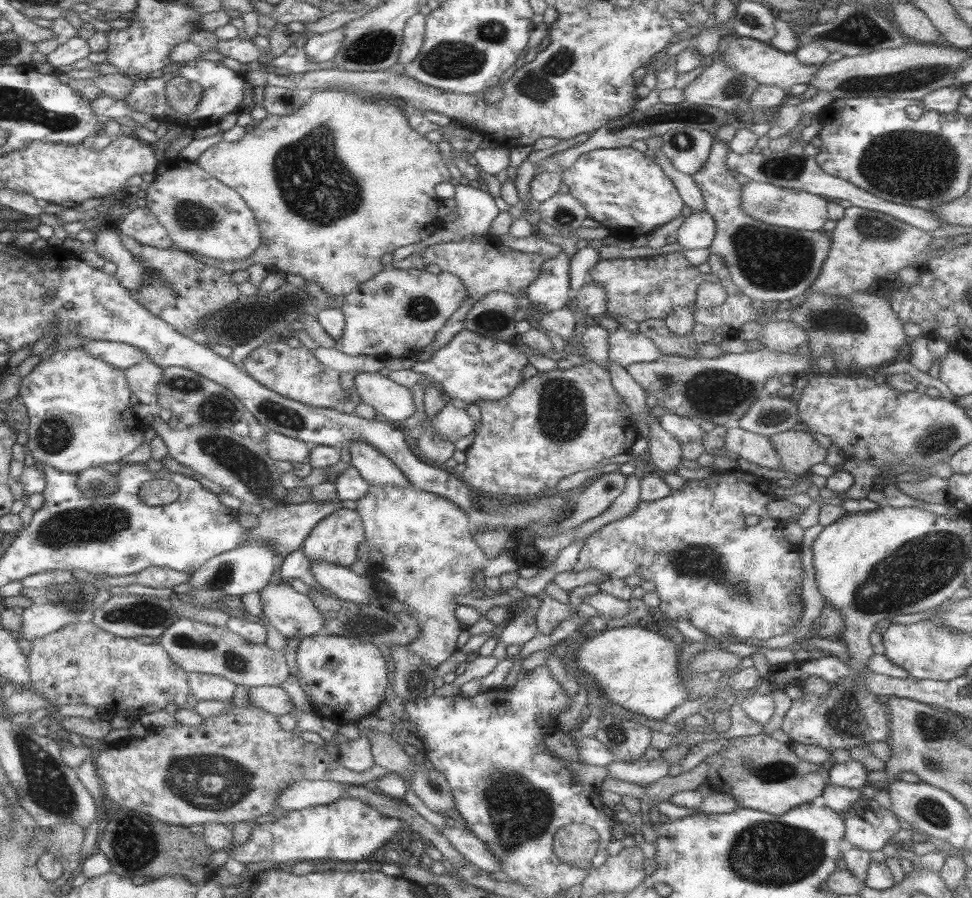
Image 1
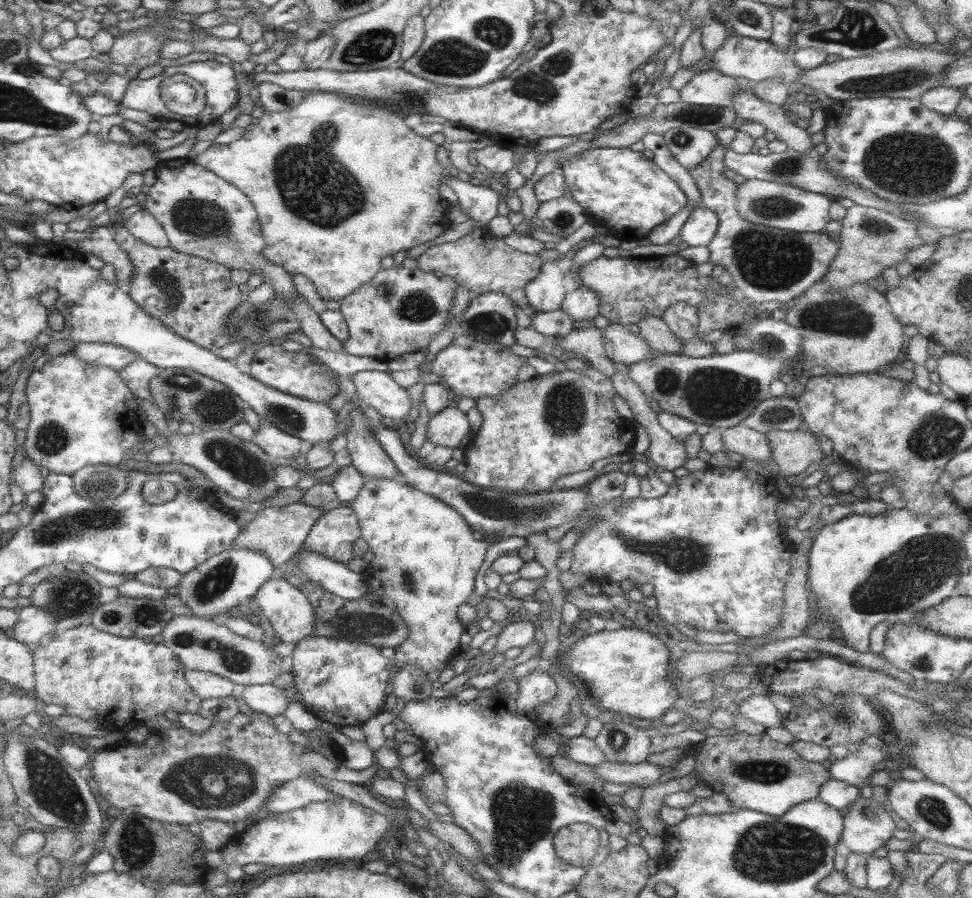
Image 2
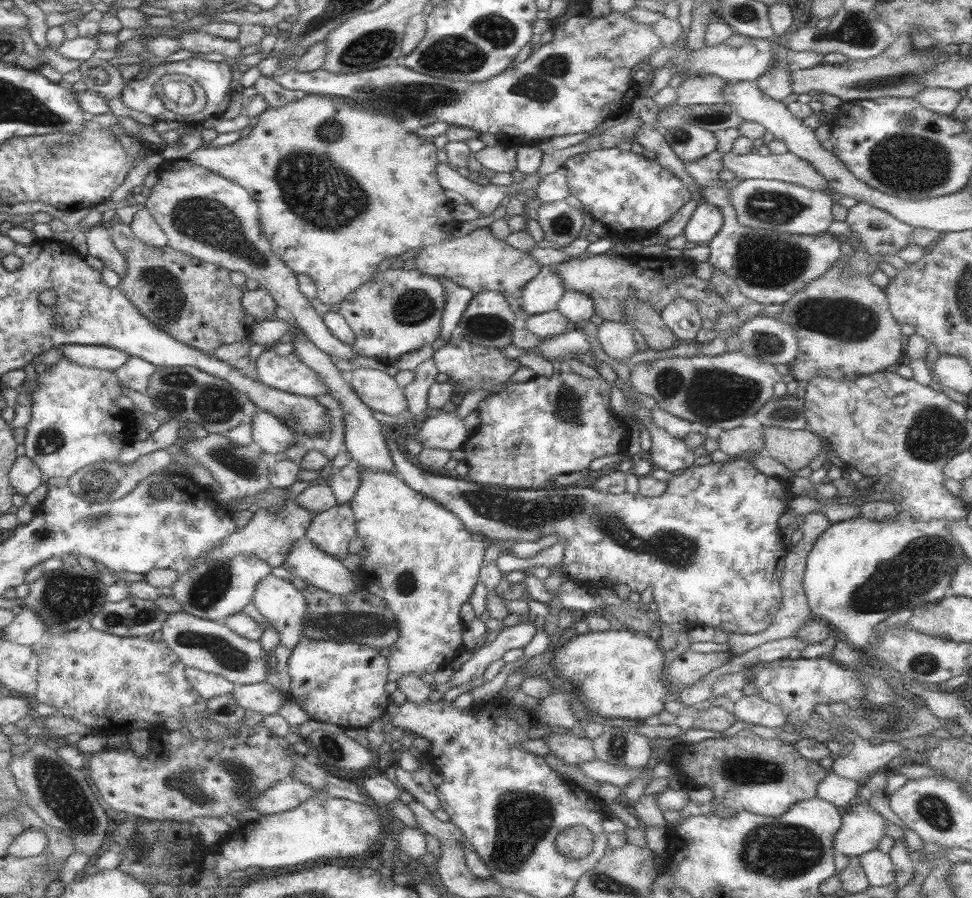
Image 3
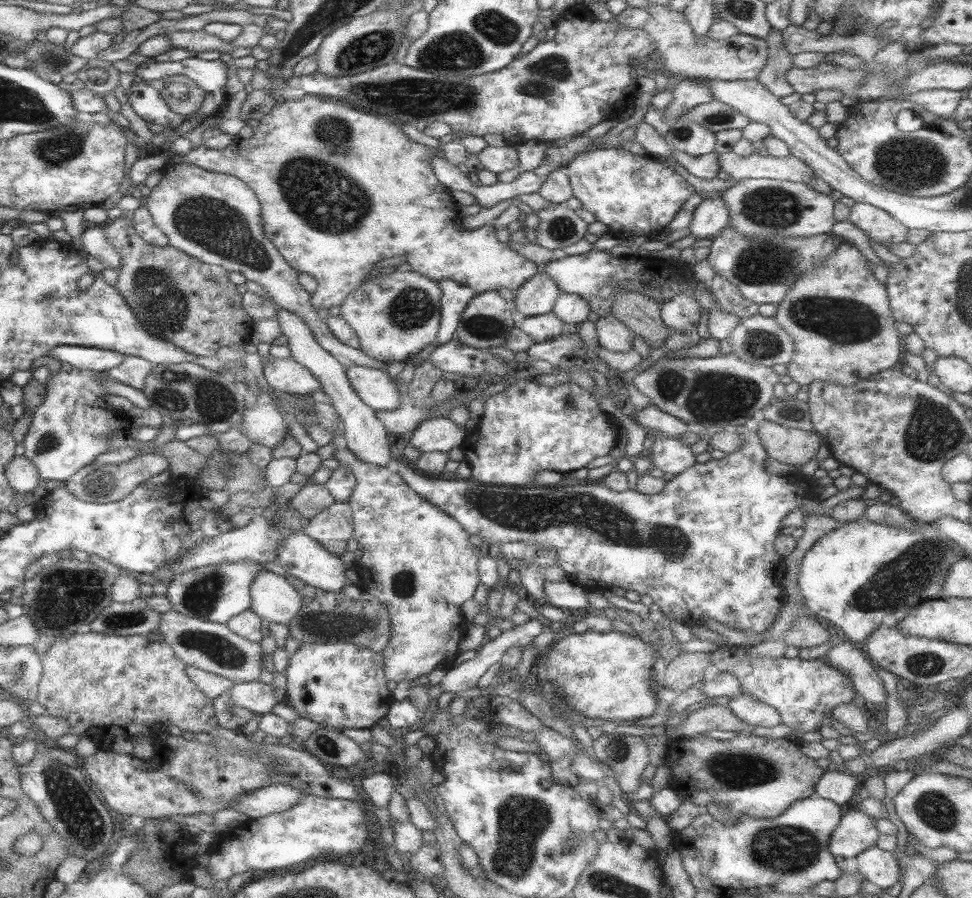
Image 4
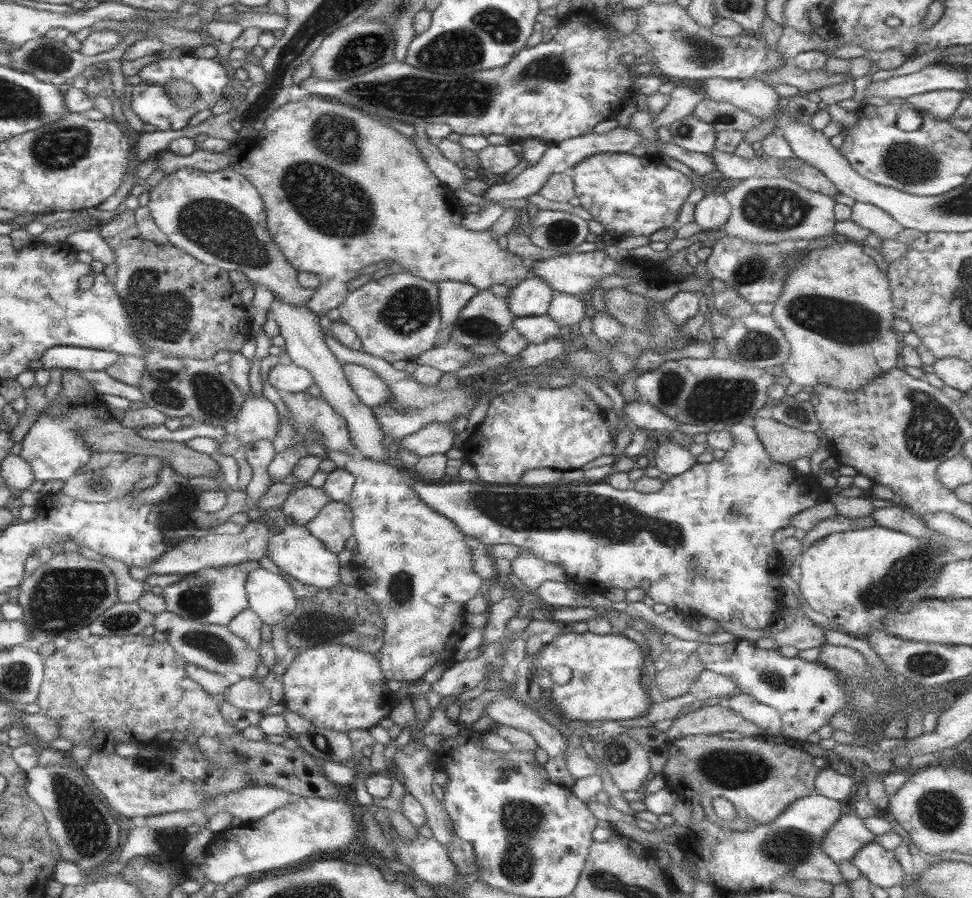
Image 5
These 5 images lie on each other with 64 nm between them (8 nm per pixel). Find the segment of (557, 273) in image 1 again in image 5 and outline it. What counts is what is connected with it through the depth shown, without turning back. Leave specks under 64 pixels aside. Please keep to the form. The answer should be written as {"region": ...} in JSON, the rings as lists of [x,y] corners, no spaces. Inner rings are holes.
{"region":[[[527,276],[507,294],[507,308],[517,318],[543,316],[549,310],[553,290],[535,276]]]}

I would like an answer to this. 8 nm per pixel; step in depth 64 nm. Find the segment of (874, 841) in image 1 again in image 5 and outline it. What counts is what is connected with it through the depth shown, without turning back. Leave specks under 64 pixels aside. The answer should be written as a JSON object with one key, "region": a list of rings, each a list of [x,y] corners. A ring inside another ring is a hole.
{"region":[[[843,814],[821,838],[819,848],[839,866],[843,860],[851,860],[855,852],[865,846],[867,842],[873,842],[873,834],[865,828],[863,820],[855,814]]]}

